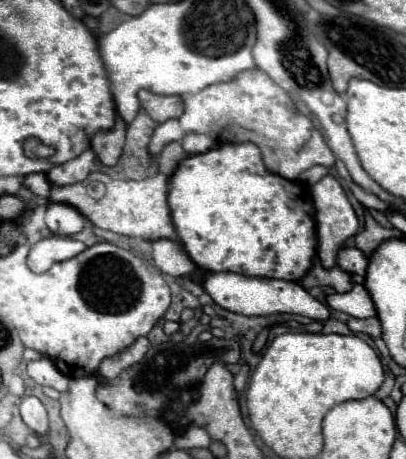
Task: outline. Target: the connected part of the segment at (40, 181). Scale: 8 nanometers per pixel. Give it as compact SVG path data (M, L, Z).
M28 174L28 176L26 176L26 188L30 188L34 196L44 198L46 192L48 192L46 174Z

